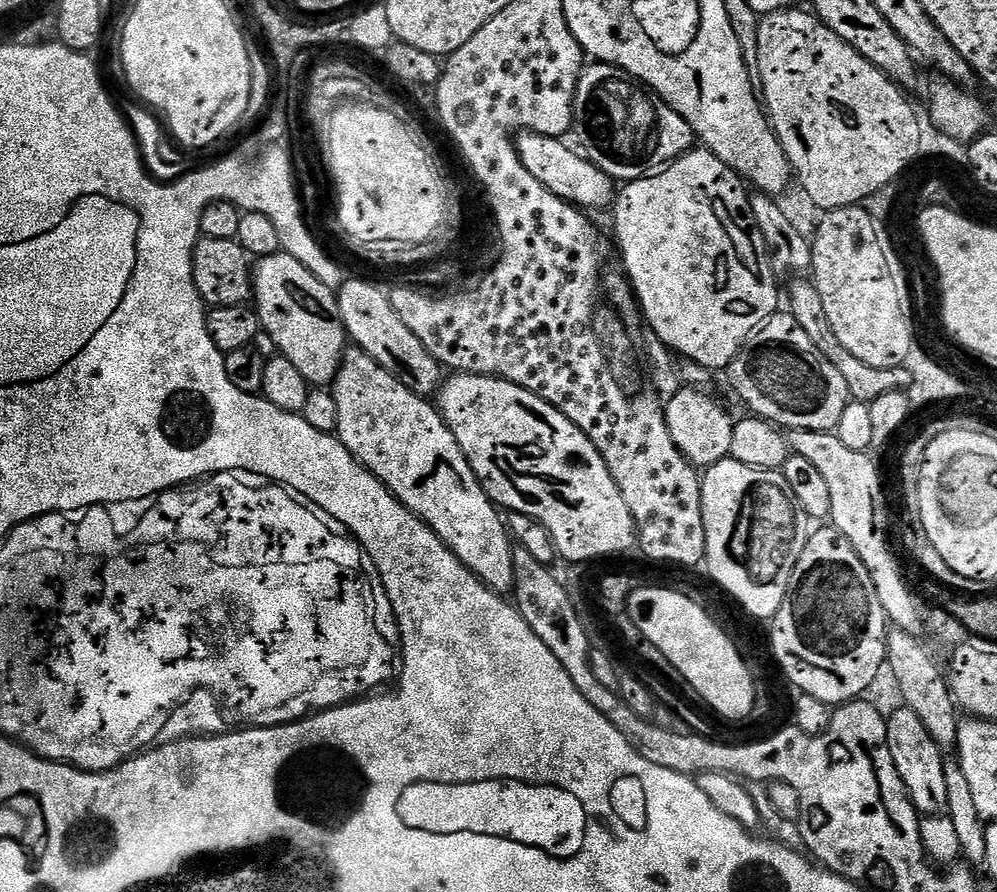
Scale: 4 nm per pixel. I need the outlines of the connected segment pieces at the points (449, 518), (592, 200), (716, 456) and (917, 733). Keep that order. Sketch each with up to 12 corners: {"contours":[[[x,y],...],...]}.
{"contours":[[[355,346],[335,435],[487,588],[514,544],[437,405]],[[563,139],[516,140],[522,166],[581,210],[611,209],[612,177]],[[687,386],[667,401],[670,438],[696,467],[730,456],[731,416]],[[906,706],[890,758],[920,814],[947,809],[945,753]]]}

